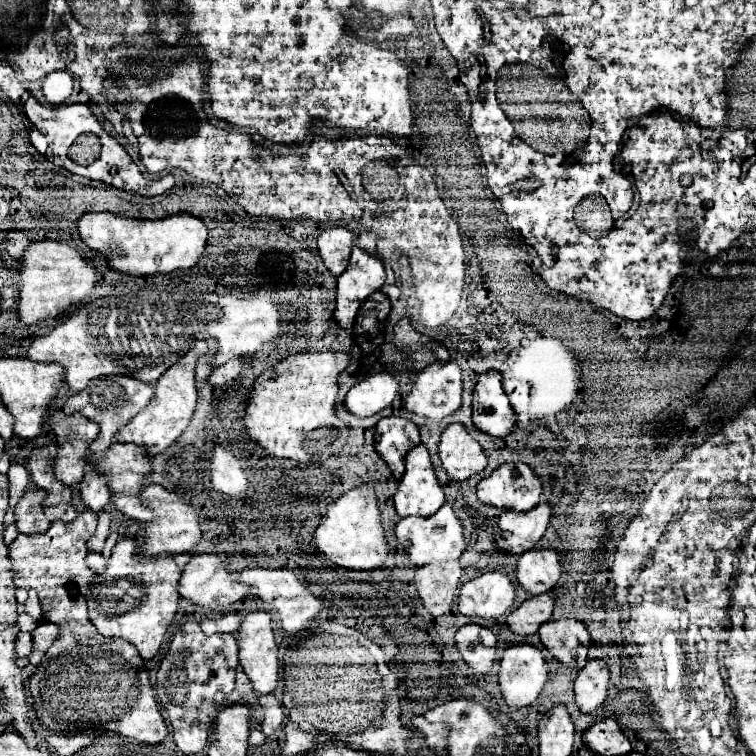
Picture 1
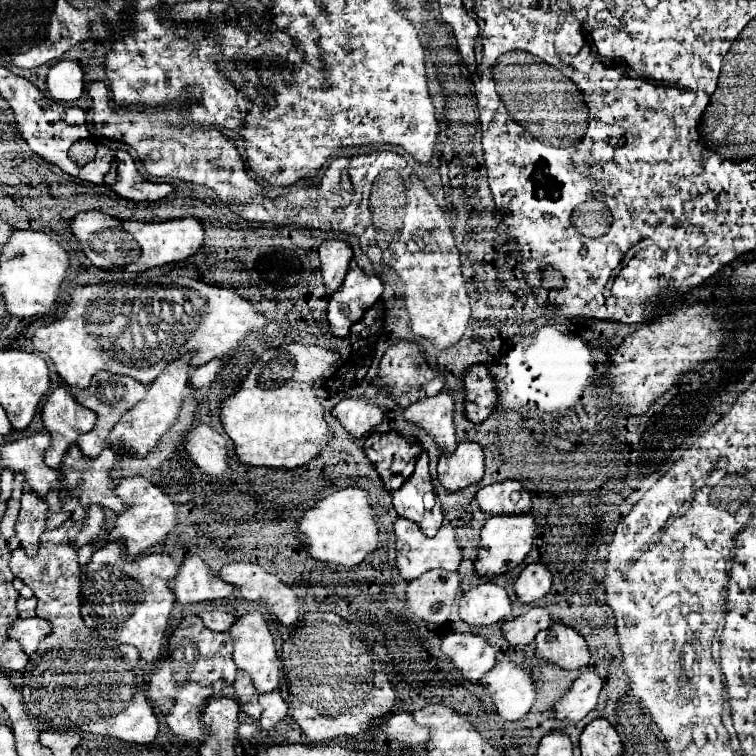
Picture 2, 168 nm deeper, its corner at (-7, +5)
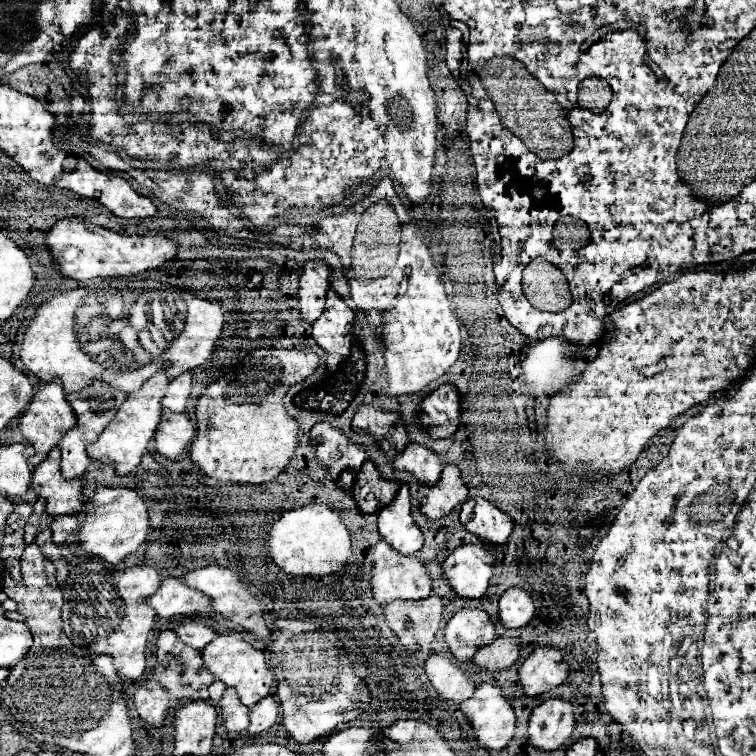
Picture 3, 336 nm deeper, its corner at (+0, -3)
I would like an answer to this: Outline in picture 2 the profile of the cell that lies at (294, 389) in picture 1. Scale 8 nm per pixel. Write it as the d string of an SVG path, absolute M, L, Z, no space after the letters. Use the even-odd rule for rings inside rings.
M285 344L277 350L261 352L257 364L249 364L247 374L239 374L241 388L221 404L221 422L235 444L243 464L295 468L303 466L331 442L333 428L325 420L321 400L313 392L315 380L329 370L339 354L321 346Z

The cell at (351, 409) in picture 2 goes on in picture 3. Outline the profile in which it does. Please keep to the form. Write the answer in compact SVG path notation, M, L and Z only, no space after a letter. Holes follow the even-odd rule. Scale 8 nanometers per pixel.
M314 424L310 430L310 442L316 442L316 460L324 466L332 478L338 478L342 472L358 472L366 460L366 450L358 444L352 444L342 430L330 424Z

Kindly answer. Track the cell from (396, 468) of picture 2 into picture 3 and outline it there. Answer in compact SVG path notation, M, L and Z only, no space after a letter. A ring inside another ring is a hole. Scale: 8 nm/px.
M370 460L362 464L362 468L356 474L354 486L352 486L352 496L358 504L358 510L362 514L372 514L390 504L398 492L400 484L398 482L388 482L382 480L380 472L374 468Z

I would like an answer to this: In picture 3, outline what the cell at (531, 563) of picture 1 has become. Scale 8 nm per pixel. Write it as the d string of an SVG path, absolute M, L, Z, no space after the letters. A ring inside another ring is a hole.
M510 588L500 596L498 620L504 628L522 628L534 616L534 602L522 588Z

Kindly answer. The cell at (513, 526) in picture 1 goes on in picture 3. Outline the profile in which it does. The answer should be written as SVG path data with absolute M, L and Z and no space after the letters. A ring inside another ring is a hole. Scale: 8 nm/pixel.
M480 540L476 544L458 546L442 564L442 576L448 580L458 598L482 598L488 580L496 568L496 548L488 548Z

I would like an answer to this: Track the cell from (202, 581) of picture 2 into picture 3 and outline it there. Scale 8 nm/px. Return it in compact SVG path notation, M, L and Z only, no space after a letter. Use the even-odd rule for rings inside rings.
M166 578L156 594L148 596L146 600L158 618L174 618L174 616L188 616L210 606L210 600L192 588L186 588L178 578Z

